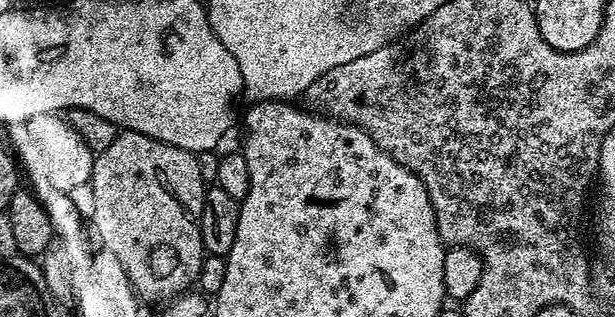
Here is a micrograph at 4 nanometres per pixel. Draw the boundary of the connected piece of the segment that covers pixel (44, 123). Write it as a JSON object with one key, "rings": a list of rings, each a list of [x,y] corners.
{"rings":[[[64,114],[31,117],[20,128],[21,144],[17,151],[21,154],[21,163],[31,178],[41,187],[50,187],[53,193],[73,193],[76,187],[90,182],[93,177],[95,151],[85,144],[85,139],[68,123]]]}

